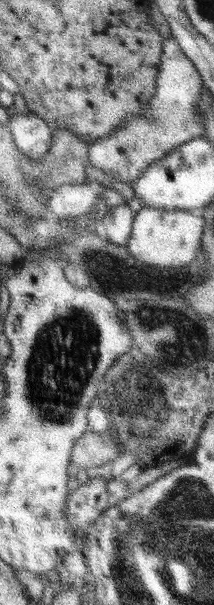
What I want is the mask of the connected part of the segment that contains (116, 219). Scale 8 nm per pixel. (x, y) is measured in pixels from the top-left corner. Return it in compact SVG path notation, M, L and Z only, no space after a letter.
M127 204L109 208L101 219L101 223L105 225L105 239L113 244L126 246L135 215L136 212L132 211Z

